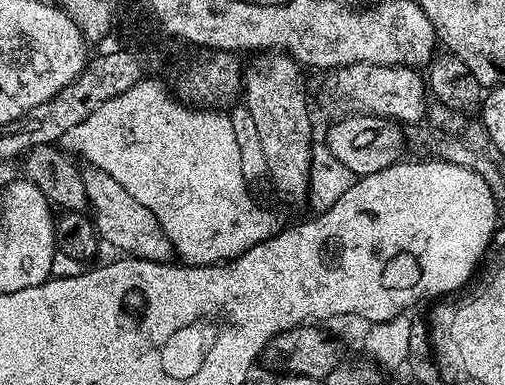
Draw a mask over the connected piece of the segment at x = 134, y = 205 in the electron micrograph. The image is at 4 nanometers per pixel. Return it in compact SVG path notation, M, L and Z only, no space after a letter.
M87 166L81 175L85 184L85 194L89 205L89 215L95 221L95 229L99 231L99 239L104 245L116 248L116 253L136 260L152 260L153 262L167 262L172 259L173 249L167 233L161 222L157 222L151 208L141 206L114 178L109 178L96 168Z

